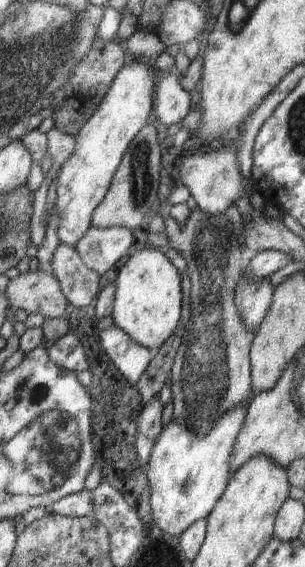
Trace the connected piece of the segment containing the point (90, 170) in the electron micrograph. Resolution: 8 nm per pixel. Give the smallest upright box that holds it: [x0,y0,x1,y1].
[55,57,154,248]

